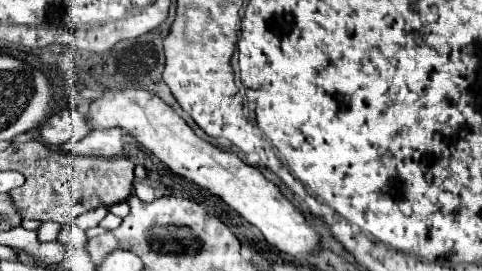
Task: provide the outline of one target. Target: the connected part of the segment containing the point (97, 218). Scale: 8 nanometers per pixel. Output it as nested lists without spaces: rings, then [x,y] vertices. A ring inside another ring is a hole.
[[[100,207],[81,214],[74,220],[74,222],[76,222],[75,224],[77,226],[81,224],[81,229],[87,230],[91,227],[97,226],[108,212],[109,210],[105,209],[105,207]]]

